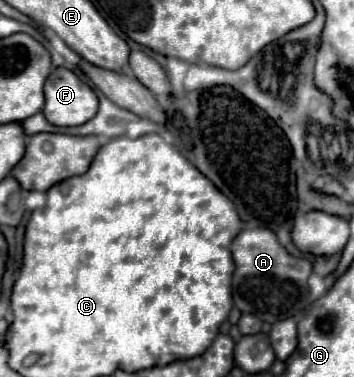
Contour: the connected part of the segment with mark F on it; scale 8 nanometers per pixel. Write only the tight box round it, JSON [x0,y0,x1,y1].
[43,67,97,127]

